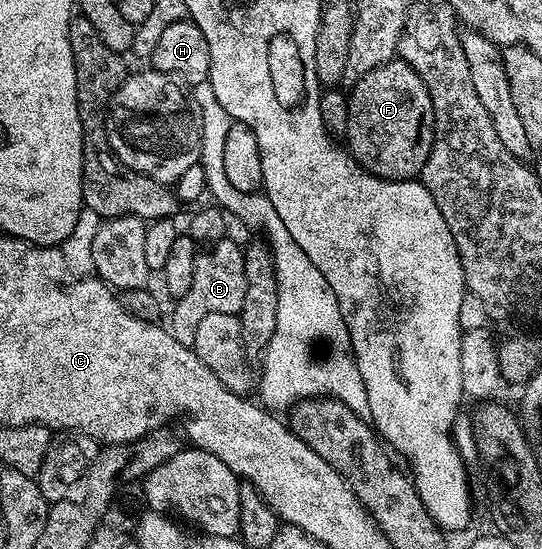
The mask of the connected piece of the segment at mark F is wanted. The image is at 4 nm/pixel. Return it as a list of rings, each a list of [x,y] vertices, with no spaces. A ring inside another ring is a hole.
[[[394,58],[354,81],[348,93],[345,144],[361,168],[381,180],[416,179],[433,148],[434,106],[419,74],[405,60]]]

